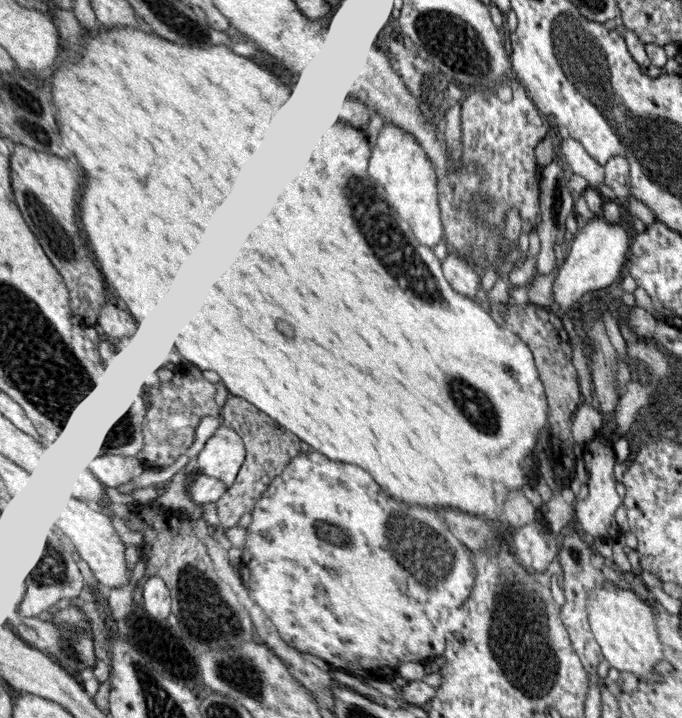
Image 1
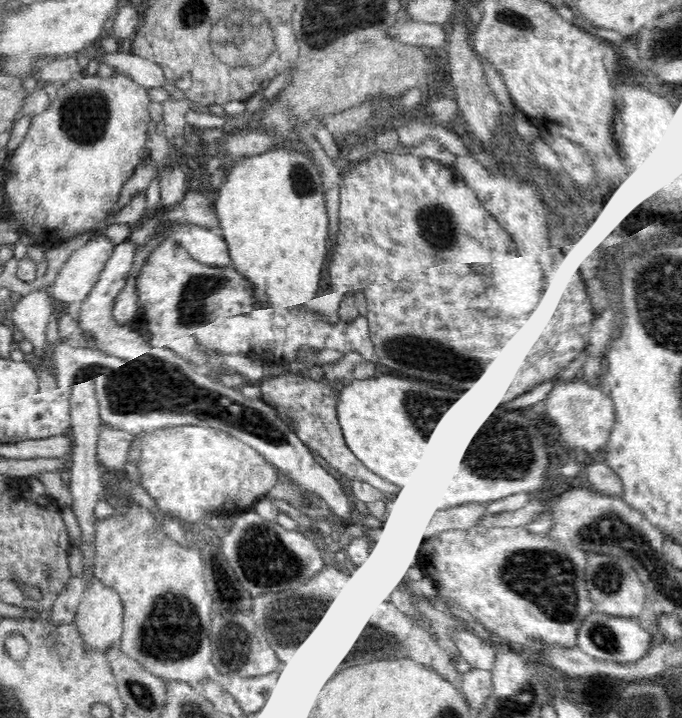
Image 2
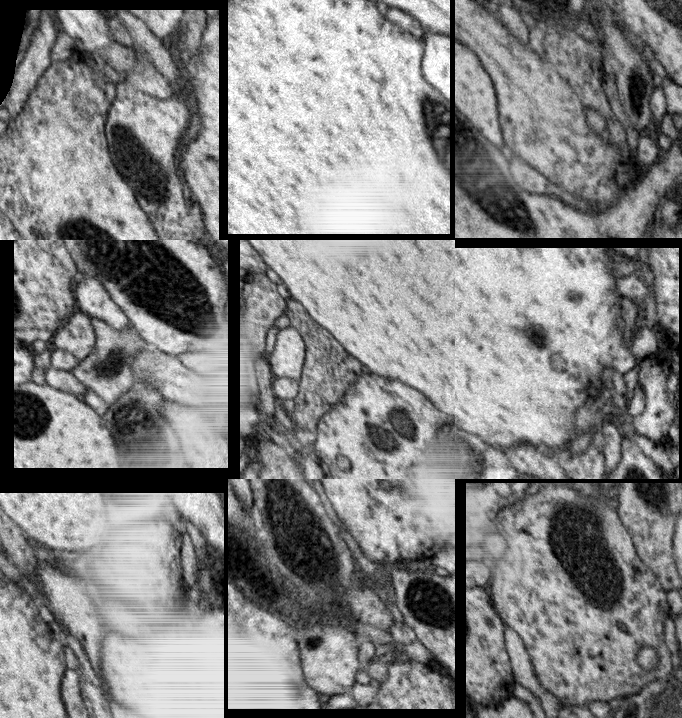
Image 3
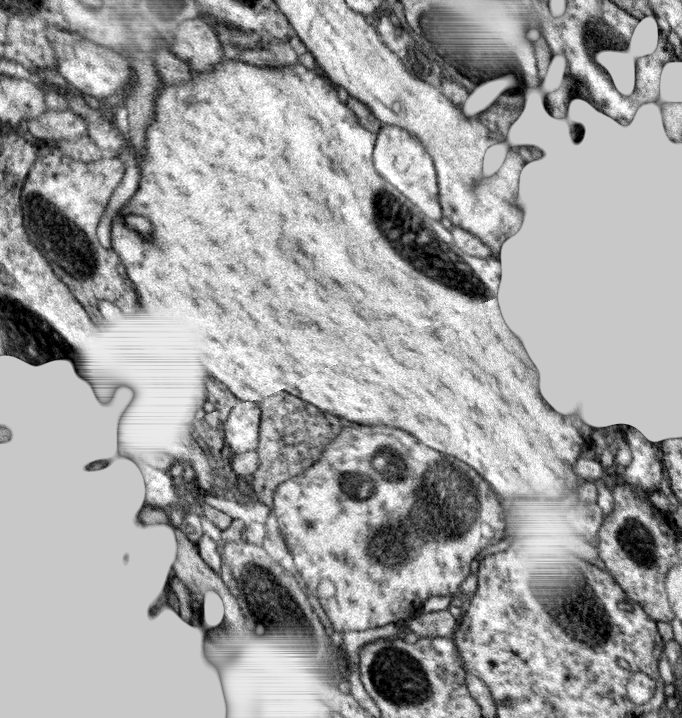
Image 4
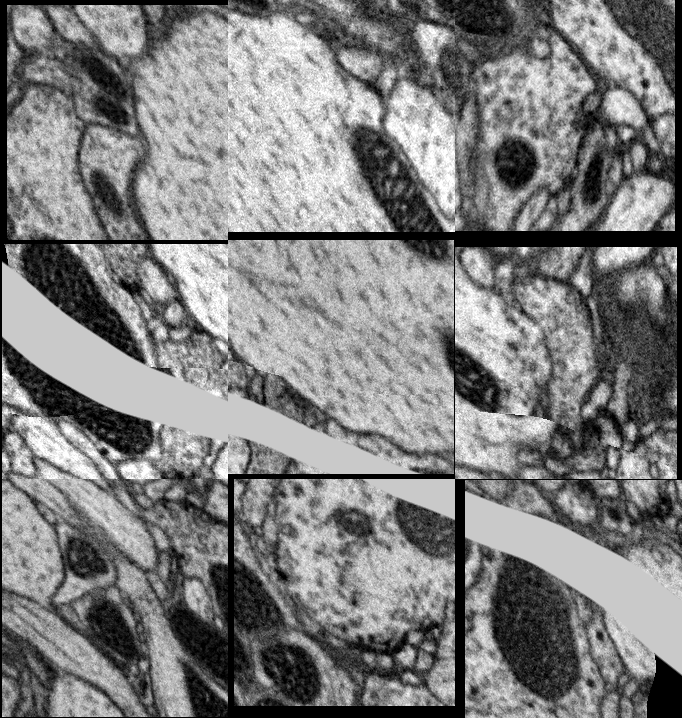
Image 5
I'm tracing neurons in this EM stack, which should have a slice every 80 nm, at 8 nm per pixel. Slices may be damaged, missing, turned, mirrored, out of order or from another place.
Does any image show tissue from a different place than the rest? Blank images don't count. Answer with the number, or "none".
2

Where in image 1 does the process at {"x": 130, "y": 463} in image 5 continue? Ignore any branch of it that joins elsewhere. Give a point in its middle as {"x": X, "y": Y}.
{"x": 116, "y": 471}

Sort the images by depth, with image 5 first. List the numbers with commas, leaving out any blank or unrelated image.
5, 1, 3, 4

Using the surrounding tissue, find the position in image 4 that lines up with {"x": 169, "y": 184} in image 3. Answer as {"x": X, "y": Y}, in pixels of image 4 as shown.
{"x": 83, "y": 250}

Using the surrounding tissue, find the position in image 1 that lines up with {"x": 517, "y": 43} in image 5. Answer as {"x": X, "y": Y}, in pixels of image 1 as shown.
{"x": 485, "y": 82}

